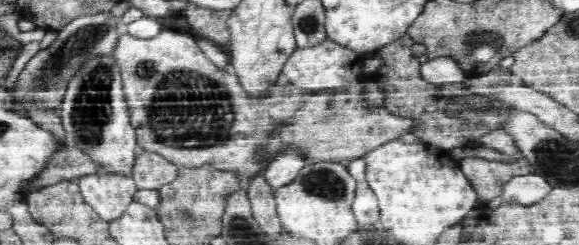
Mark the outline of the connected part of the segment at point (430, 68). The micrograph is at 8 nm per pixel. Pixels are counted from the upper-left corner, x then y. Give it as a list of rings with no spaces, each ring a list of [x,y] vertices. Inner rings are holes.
[[[440,56],[420,65],[422,78],[435,85],[447,85],[447,83],[461,83],[466,73],[459,67],[453,56]]]

